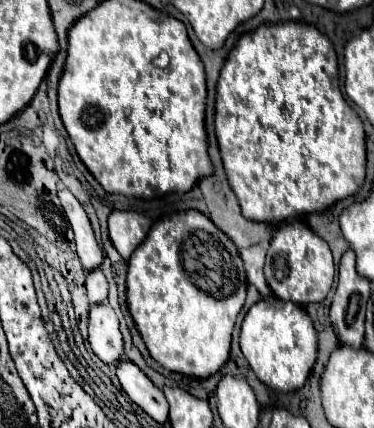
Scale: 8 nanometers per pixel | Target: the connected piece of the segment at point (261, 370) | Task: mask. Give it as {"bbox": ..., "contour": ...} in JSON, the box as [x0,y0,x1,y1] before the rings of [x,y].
{"bbox":[240,297,318,393],"contour":[[[276,297],[260,299],[244,317],[240,333],[240,349],[248,359],[256,377],[270,389],[290,393],[300,389],[316,363],[318,339],[316,329],[308,313],[296,305]]]}

